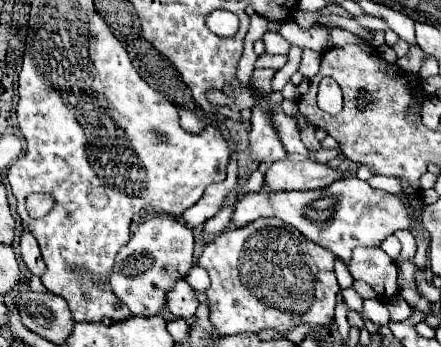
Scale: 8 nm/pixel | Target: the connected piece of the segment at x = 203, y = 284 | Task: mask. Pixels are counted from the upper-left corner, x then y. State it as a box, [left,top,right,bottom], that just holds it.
[185,269,209,291]

